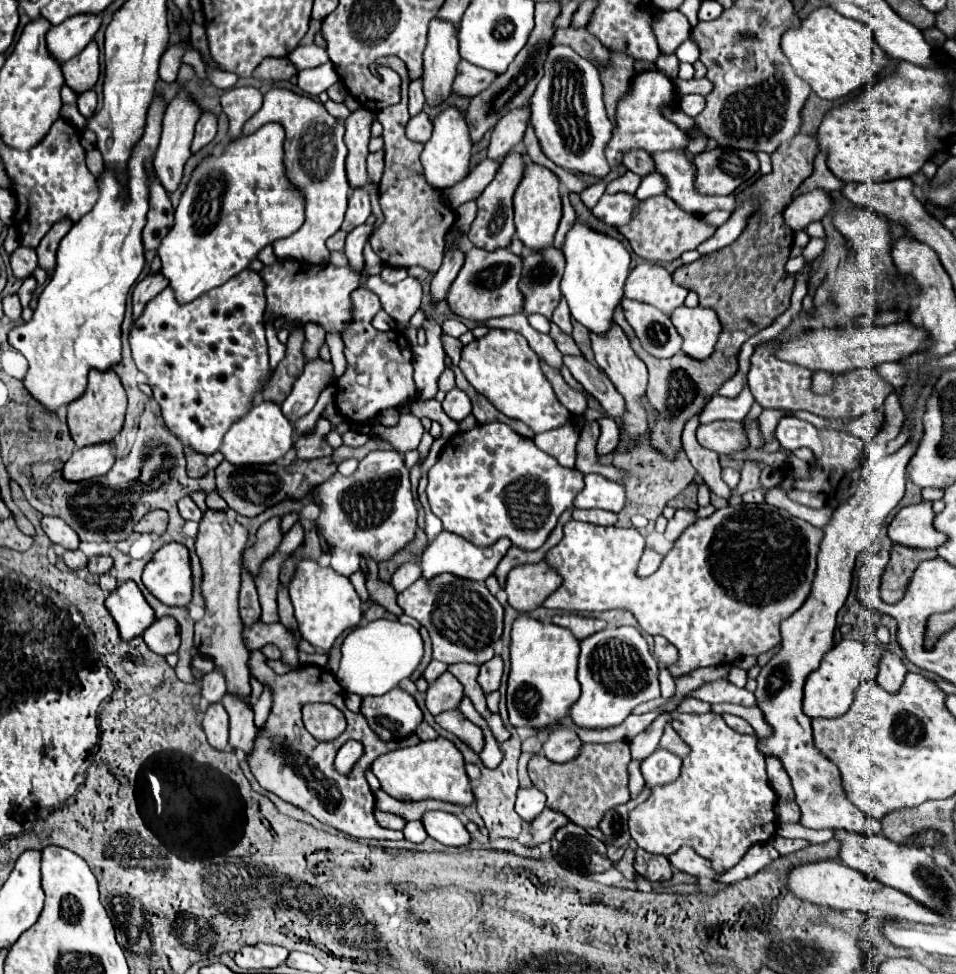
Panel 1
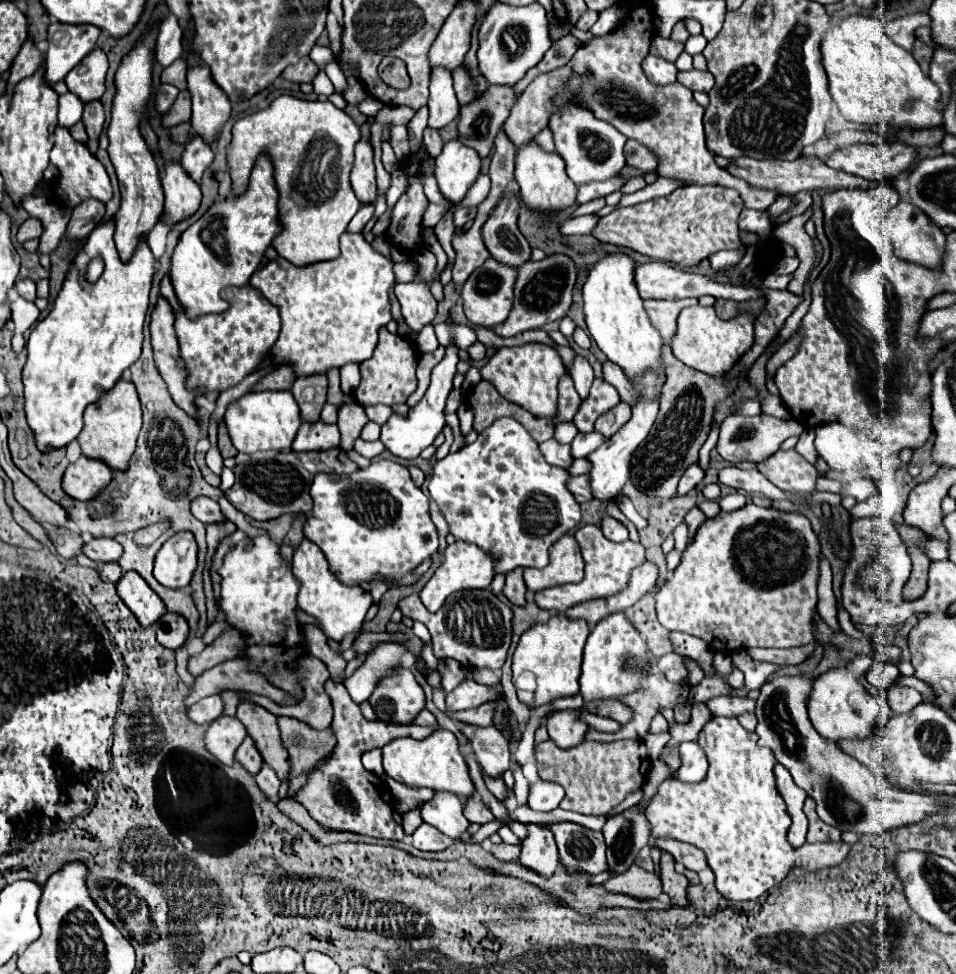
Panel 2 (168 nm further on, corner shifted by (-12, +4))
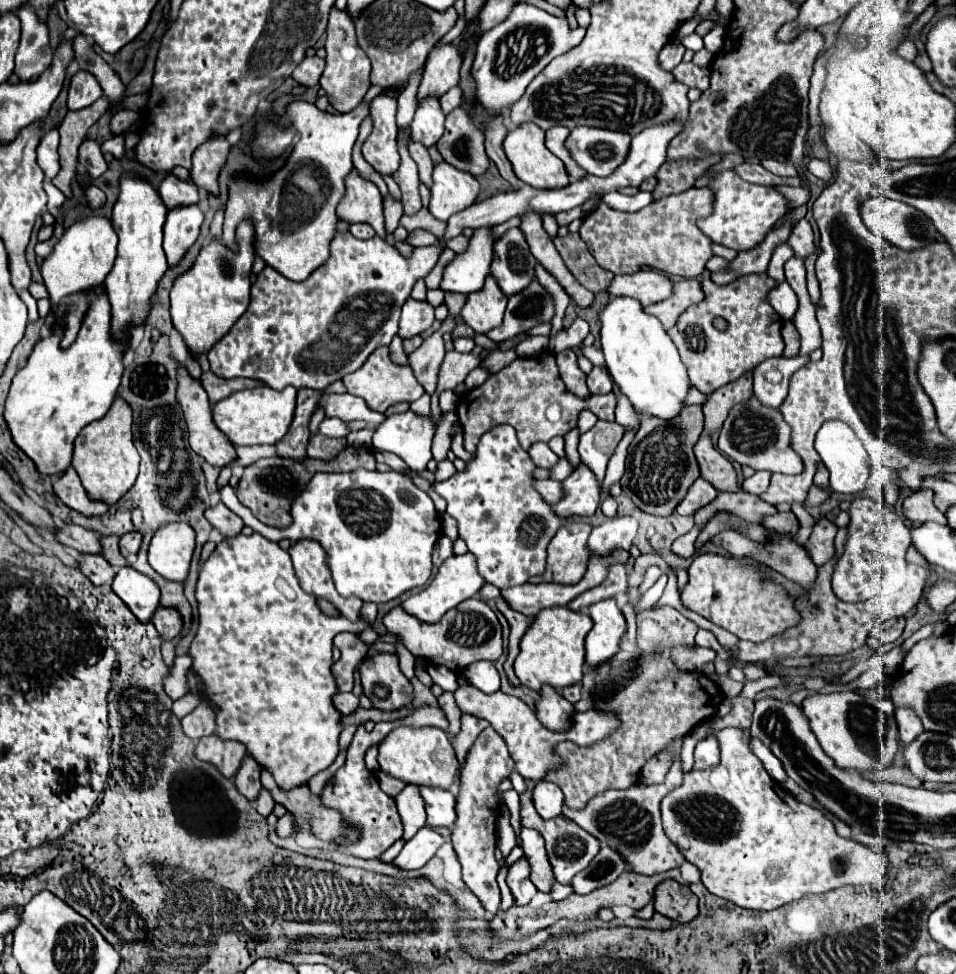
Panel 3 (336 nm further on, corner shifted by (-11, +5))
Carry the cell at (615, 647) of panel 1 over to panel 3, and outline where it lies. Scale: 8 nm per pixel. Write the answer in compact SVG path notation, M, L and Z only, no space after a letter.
M615 597L603 599L591 605L589 609L595 625L585 637L585 649L587 649L585 661L587 665L597 667L609 661L609 657L613 657L619 651L619 641L627 631L627 623L621 609L617 607Z

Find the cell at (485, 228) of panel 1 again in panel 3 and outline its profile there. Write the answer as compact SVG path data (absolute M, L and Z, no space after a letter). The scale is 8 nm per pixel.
M517 227L509 229L497 239L491 275L507 297L517 295L535 279L535 257L531 255L527 241Z

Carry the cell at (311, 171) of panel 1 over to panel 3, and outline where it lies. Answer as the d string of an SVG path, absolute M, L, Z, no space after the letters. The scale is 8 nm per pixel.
M293 101L287 107L287 117L301 137L285 167L271 179L259 183L249 181L247 177L237 177L231 181L223 223L223 245L235 251L235 229L241 221L251 219L255 229L255 255L283 277L303 281L323 265L329 255L331 235L339 225L335 209L345 195L345 177L353 169L351 151L359 135L359 123L367 115L369 103L365 101L353 111L337 115L319 111L313 103Z

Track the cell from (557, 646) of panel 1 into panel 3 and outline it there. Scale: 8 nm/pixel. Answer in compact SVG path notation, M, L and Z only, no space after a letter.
M569 607L543 609L521 637L521 651L513 663L521 685L539 691L541 685L563 689L575 685L583 677L585 663L585 635L591 631L593 621L587 613L571 611Z

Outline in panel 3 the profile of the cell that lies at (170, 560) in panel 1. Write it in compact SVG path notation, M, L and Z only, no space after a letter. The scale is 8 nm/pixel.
M167 523L161 525L157 529L157 533L151 539L149 545L149 565L165 579L169 581L185 581L187 573L189 573L189 563L191 563L191 555L195 549L195 531L187 525L187 523Z

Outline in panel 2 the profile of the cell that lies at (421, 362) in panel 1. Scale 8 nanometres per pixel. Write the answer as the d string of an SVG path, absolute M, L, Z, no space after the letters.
M448 344L446 346L446 354L444 358L432 368L432 374L430 374L430 386L424 394L424 398L414 406L410 408L408 416L402 418L400 414L392 414L390 420L382 426L382 434L380 434L380 440L382 444L396 456L400 458L406 458L406 460L412 460L416 458L426 446L430 446L434 442L434 438L440 434L440 430L444 428L444 404L446 404L446 398L452 390L452 380L456 376L456 364L458 364L458 346L456 344Z

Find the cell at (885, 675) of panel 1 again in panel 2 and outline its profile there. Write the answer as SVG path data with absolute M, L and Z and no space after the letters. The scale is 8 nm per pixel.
M892 684L888 688L888 702L894 712L908 712L908 708L922 702L922 694L914 688L906 688L900 684Z

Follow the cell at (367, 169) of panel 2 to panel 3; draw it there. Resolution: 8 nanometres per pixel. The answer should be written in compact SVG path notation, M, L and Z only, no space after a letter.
M353 169L351 175L347 175L345 179L345 187L347 187L345 197L337 207L339 221L345 221L349 225L369 223L375 229L376 235L386 237L385 225L383 225L383 203L377 185L361 179Z

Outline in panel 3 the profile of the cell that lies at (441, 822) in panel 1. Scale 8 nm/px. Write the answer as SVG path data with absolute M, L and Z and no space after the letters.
M419 787L421 799L425 803L427 825L431 827L451 827L455 823L455 797L437 787Z

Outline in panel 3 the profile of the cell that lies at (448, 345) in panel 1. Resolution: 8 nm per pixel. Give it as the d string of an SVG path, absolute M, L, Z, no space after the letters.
M509 349L509 351L493 351L493 353L489 353L489 355L481 361L481 365L487 367L487 369L491 371L491 375L495 375L495 373L499 373L503 367L507 367L509 363L513 363L515 359L517 359L517 353L515 353L513 349Z

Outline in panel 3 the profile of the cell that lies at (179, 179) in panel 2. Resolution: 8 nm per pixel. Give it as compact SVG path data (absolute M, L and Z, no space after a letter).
M187 207L183 211L169 211L167 221L165 221L165 239L163 239L163 249L167 255L167 265L175 267L183 255L189 251L189 247L197 241L199 237L199 227L203 223L203 213L201 209Z

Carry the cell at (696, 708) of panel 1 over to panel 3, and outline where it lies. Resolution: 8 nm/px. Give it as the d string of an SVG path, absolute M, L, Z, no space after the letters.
M601 847L601 851L593 857L589 867L579 871L571 879L573 893L587 895L593 889L605 887L613 883L625 869L627 865L623 863L623 859L619 859L619 855L615 855L615 851L611 851L611 847Z

